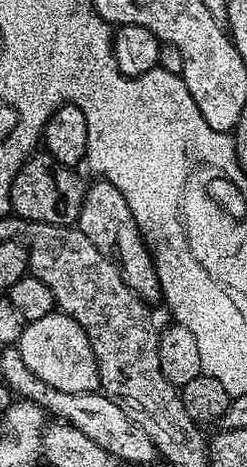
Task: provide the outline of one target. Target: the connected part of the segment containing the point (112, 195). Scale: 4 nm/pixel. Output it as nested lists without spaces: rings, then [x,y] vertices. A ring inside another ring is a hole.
[[[104,179],[94,180],[95,183],[91,184],[84,190],[84,195],[81,205],[81,213],[78,214],[78,221],[76,227],[79,228],[81,233],[85,234],[85,237],[89,241],[93,242],[97,251],[103,256],[110,258],[112,263],[118,266],[121,273],[122,280],[125,281],[127,286],[139,299],[143,300],[149,305],[153,305],[155,301],[159,301],[161,296],[160,281],[156,273],[156,267],[153,264],[153,256],[148,244],[143,238],[134,217],[131,213],[127,201],[125,201],[124,195],[117,189],[115,185]]]

